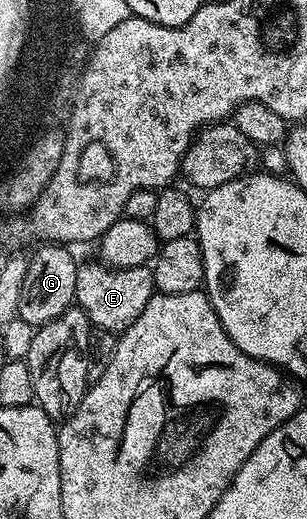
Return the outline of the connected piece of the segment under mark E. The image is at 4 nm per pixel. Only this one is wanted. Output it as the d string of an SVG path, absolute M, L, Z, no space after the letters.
M93 260L76 267L75 305L86 312L89 322L98 329L123 332L142 316L142 308L157 293L154 276L148 266L135 266L125 270L115 270L99 260Z

